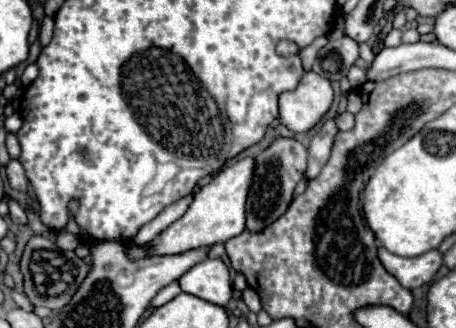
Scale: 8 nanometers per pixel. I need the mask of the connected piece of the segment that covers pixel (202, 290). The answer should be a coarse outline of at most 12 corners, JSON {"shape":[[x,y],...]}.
{"shape":[[206,258],[180,276],[186,294],[226,306],[232,278],[220,258]]}

